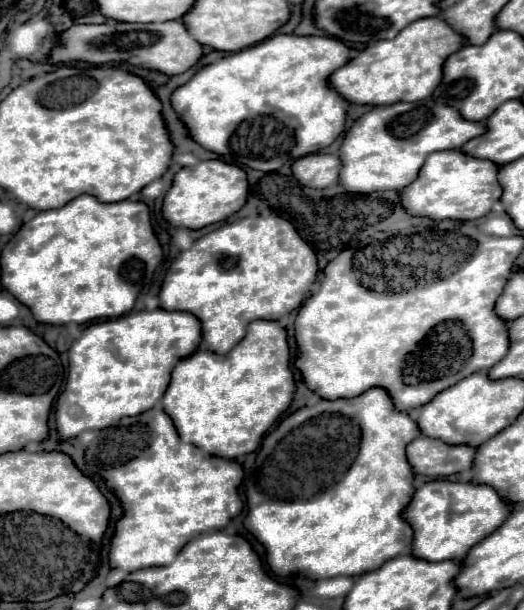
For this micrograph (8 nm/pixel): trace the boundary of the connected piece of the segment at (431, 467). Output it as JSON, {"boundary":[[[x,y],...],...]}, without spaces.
{"boundary":[[[415,437],[407,449],[407,461],[419,475],[451,475],[471,469],[475,449],[467,445],[445,445],[431,437]]]}

